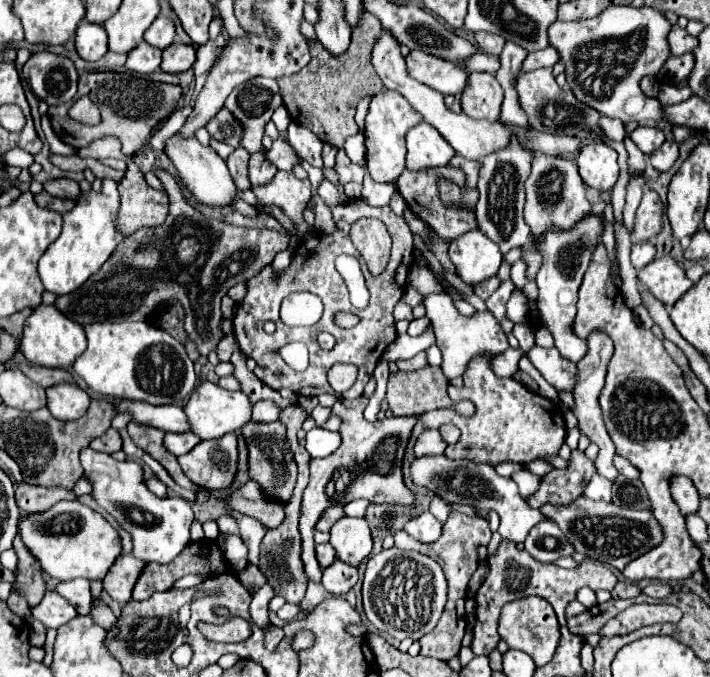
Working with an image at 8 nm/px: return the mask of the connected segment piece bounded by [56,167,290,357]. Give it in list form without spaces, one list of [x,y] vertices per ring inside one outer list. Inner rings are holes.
[[[154,167],[152,173],[162,181],[162,185],[170,197],[168,219],[158,227],[140,229],[134,235],[124,237],[124,241],[120,243],[120,247],[116,247],[112,257],[108,257],[108,261],[82,287],[78,287],[76,291],[72,291],[68,295],[60,295],[56,299],[56,307],[66,317],[70,317],[72,321],[76,321],[80,325],[88,325],[88,323],[96,323],[96,321],[148,321],[150,315],[154,313],[154,309],[158,307],[158,303],[176,297],[184,305],[184,311],[186,311],[184,327],[186,327],[188,337],[196,343],[196,349],[200,351],[200,355],[208,357],[208,353],[212,353],[216,349],[218,341],[222,339],[220,301],[226,295],[226,291],[236,283],[248,281],[250,277],[254,277],[260,271],[260,267],[272,263],[272,259],[278,251],[288,249],[290,237],[280,231],[274,231],[274,229],[236,227],[236,225],[228,225],[218,219],[210,219],[210,217],[202,215],[200,211],[196,211],[184,199],[180,183],[172,173],[168,173],[166,169],[160,169],[160,167]]]

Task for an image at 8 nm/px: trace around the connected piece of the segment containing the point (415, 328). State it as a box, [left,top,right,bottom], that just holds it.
[408,317,432,337]

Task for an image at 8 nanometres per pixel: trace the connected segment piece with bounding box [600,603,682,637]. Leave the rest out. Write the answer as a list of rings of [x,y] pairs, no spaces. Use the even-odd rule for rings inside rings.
[[[642,603],[642,605],[634,605],[634,607],[628,607],[626,611],[622,611],[618,617],[614,617],[606,627],[601,629],[600,634],[606,637],[626,635],[644,625],[678,623],[680,619],[682,619],[682,611],[676,605]]]

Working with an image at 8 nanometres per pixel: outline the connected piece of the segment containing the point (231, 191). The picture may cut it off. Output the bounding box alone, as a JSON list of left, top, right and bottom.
[164,135,250,205]

